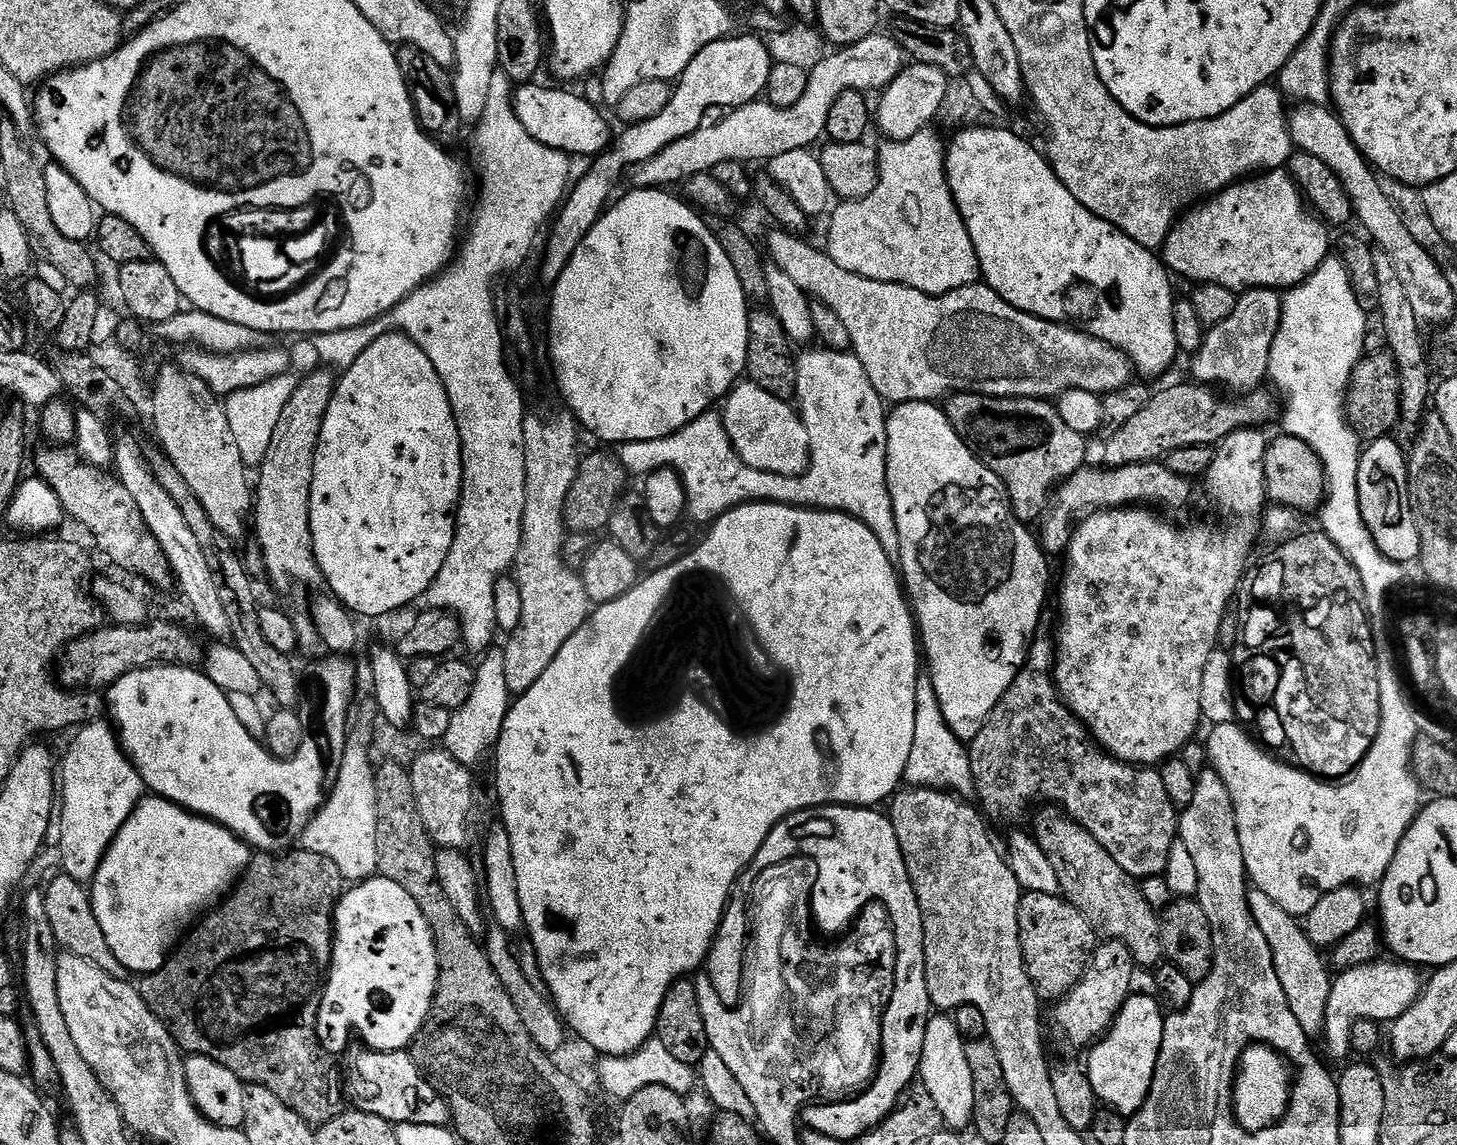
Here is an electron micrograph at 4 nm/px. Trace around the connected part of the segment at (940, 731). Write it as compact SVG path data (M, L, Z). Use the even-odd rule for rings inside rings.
M928 678L916 683L914 746L910 749L910 762L906 762L904 780L914 788L939 788L964 798L971 797L974 792L965 741L959 740L946 726L942 708L938 706L938 696L934 694L934 686Z

